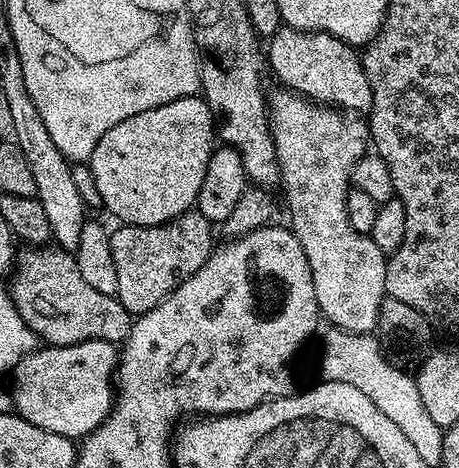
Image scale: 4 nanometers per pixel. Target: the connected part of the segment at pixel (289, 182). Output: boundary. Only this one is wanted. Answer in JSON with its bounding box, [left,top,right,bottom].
[268,88,387,334]

